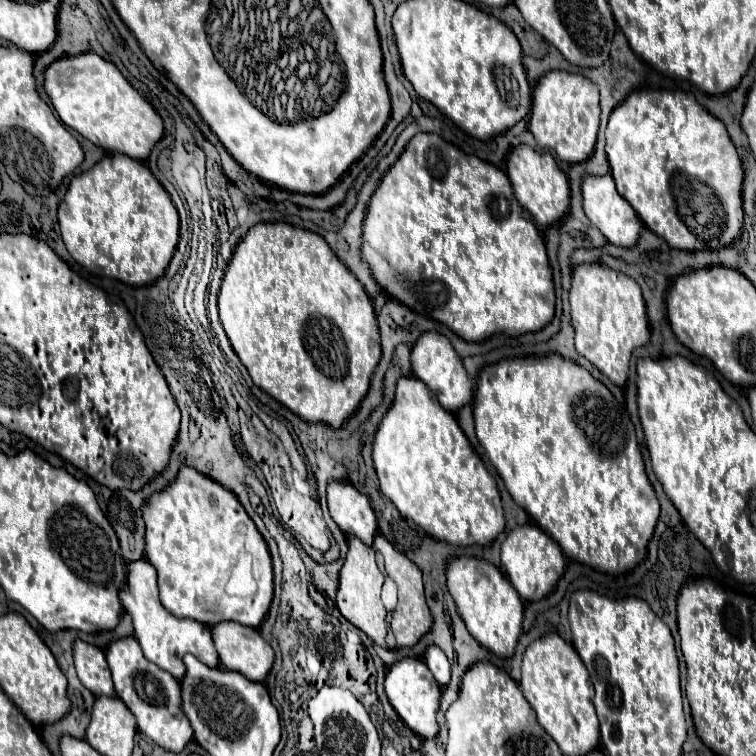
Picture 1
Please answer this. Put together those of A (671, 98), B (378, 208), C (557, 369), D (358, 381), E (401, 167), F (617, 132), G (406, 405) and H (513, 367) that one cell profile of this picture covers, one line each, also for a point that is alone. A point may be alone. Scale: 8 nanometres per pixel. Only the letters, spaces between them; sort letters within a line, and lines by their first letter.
A F
B E
C H
D
G

